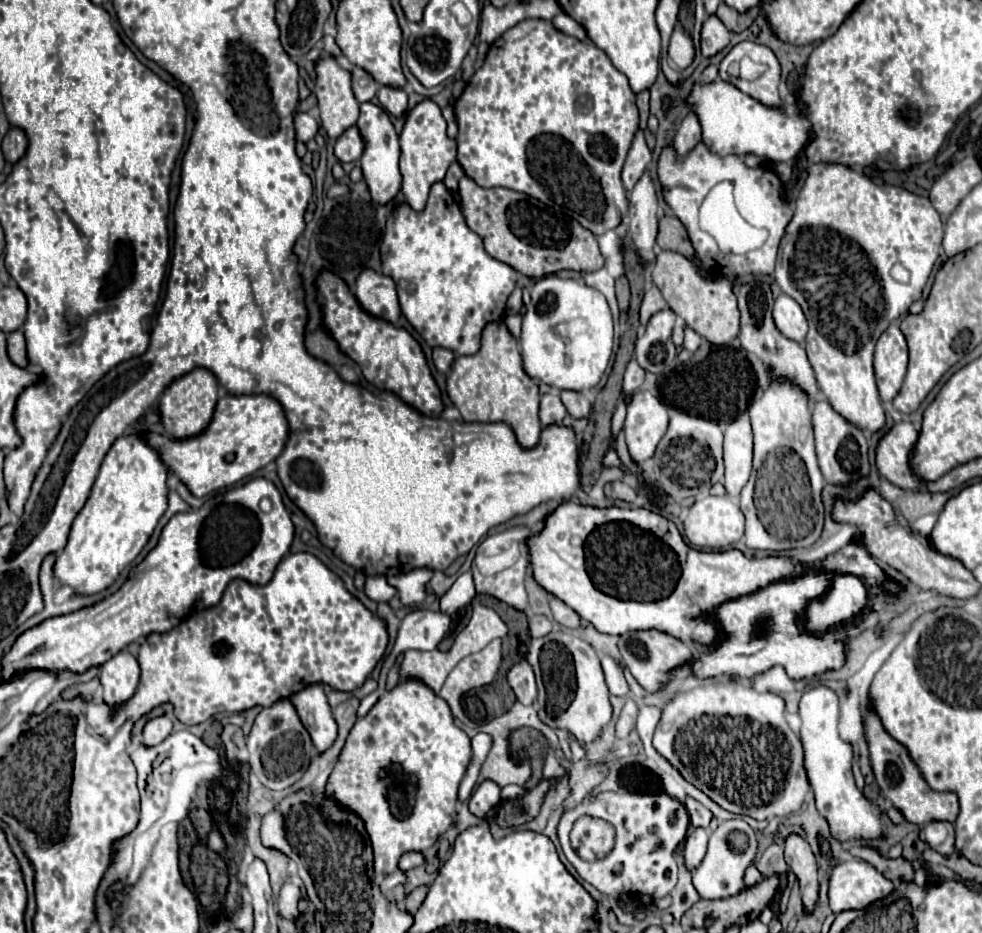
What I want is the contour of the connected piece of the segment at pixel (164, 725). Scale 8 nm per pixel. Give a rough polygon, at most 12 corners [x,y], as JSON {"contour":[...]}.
{"contour":[[158,716],[144,726],[144,744],[156,746],[172,732],[172,718]]}

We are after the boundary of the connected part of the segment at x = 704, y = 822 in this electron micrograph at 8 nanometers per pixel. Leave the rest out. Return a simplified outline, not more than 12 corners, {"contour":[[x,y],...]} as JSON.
{"contour":[[686,796],[684,806],[690,824],[706,828],[712,812],[698,800]]}

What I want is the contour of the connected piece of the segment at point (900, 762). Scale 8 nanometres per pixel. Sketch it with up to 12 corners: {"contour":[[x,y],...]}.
{"contour":[[868,708],[880,792],[908,822],[958,818],[958,796],[936,792],[908,750]]}

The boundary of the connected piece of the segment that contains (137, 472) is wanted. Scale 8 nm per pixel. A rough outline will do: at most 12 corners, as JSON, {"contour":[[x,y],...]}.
{"contour":[[136,424],[108,450],[54,578],[114,584],[168,508]]}

